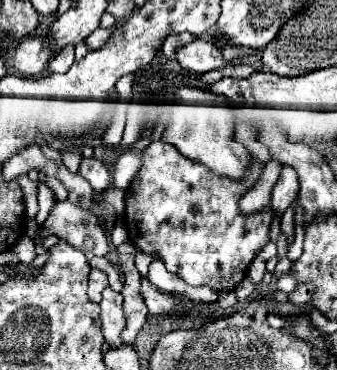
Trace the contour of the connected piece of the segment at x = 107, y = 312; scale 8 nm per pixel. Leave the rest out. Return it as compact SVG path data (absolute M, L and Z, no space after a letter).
M107 286L103 290L103 300L101 300L101 330L105 336L105 342L115 346L121 346L121 338L119 332L123 330L123 308L121 308L123 296L119 292L115 292L111 286Z

